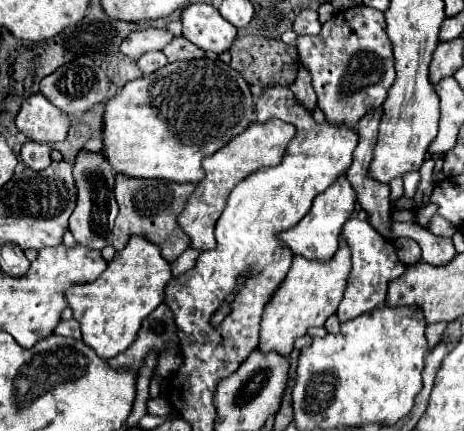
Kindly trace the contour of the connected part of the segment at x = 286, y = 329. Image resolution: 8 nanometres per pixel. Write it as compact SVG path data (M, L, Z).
M340 241L340 247L332 261L318 263L308 261L304 257L294 257L292 267L286 273L280 287L272 293L264 307L264 315L260 321L260 343L258 349L262 353L276 351L278 355L288 357L290 349L294 347L294 339L306 335L308 327L322 327L326 319L336 313L338 303L342 301L342 289L346 285L350 273L350 249L344 241Z

